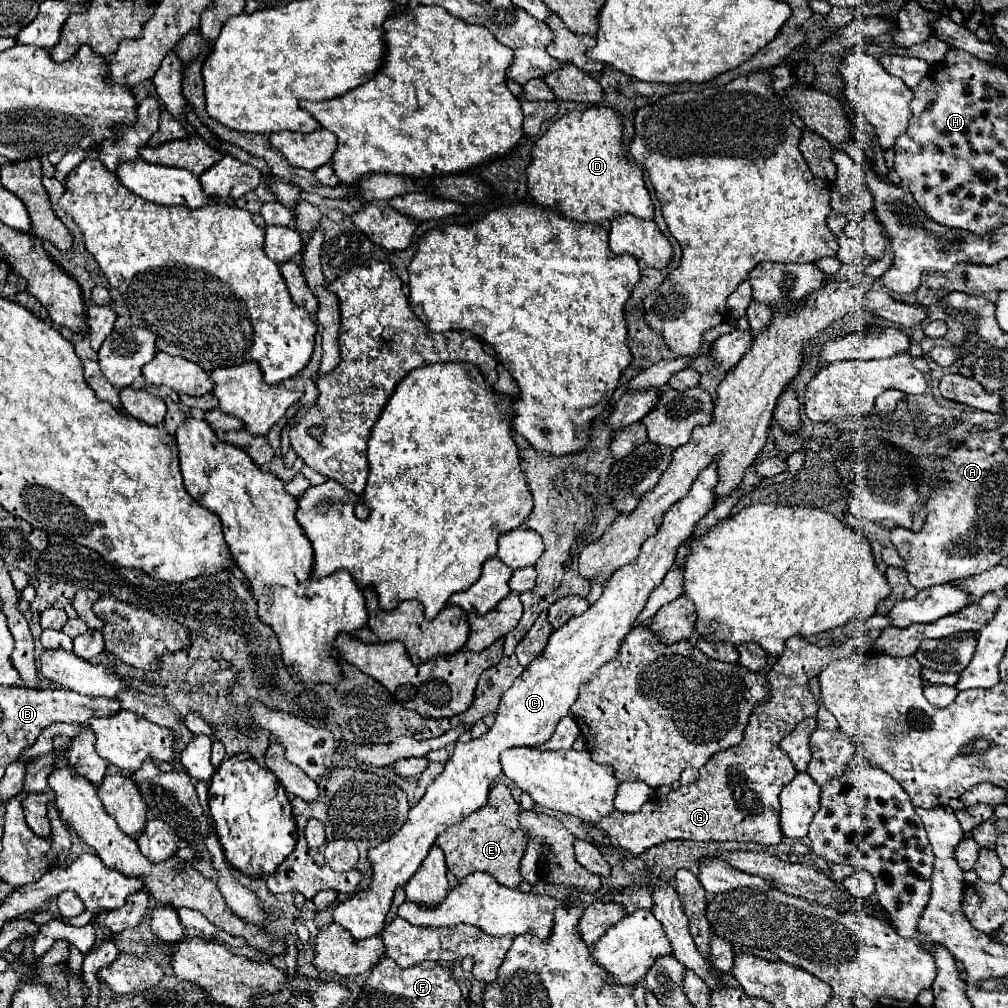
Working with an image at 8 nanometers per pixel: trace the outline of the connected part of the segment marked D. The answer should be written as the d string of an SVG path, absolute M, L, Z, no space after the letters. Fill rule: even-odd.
M589 107L583 111L571 111L549 125L547 133L539 137L531 149L531 163L527 167L529 195L535 203L561 211L575 221L603 223L621 213L631 213L639 219L653 219L653 203L643 183L643 171L623 155L623 119L613 107Z

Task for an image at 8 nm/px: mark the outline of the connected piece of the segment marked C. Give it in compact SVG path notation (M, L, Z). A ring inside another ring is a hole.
M717 467L703 469L687 497L671 505L657 533L643 541L639 557L633 563L617 569L607 579L603 585L603 595L585 613L571 617L571 621L551 633L545 651L503 693L493 727L479 739L455 743L453 755L447 761L443 773L427 787L423 799L409 811L409 819L401 831L369 851L375 873L371 887L367 891L355 893L347 901L337 903L333 911L335 923L345 927L355 939L381 935L395 887L405 885L413 877L439 833L463 821L463 817L485 805L491 783L503 773L503 767L499 765L499 753L511 747L537 747L547 741L555 733L557 723L569 715L579 689L591 681L591 677L607 661L613 661L617 657L619 645L635 627L635 619L645 609L649 595L663 583L667 571L673 567L677 547L691 535L691 529L701 521L701 517L705 517L715 507L717 481Z

